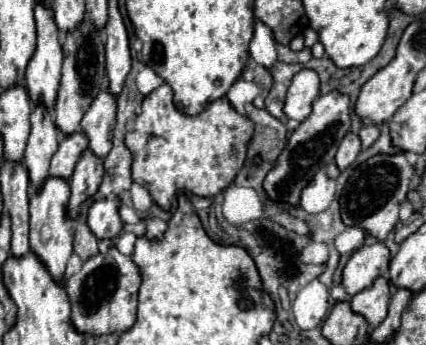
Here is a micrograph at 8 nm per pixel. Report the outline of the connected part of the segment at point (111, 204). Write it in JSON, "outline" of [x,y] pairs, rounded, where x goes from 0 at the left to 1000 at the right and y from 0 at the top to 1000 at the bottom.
{"outline":[[[270,571],[223,583],[209,600],[204,641],[228,693],[270,693],[289,664],[289,641],[279,629],[279,583]]]}

